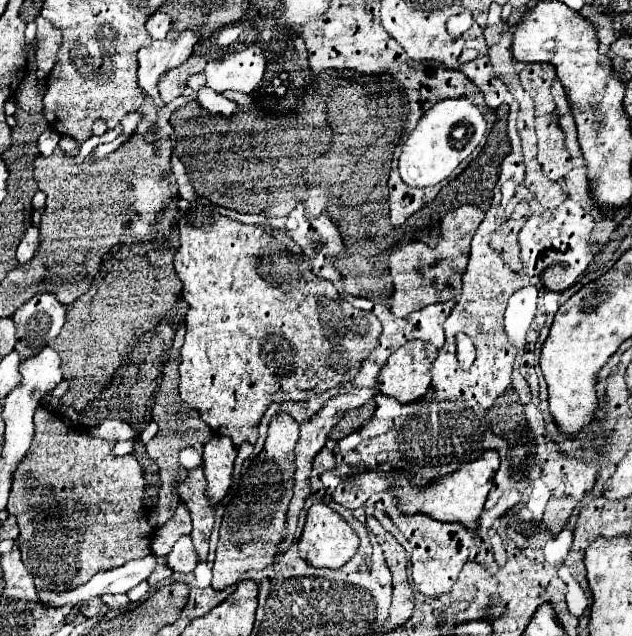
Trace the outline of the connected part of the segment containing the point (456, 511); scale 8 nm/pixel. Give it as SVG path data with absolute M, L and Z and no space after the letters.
M490 449L480 459L472 461L472 463L464 463L464 467L460 467L460 471L432 481L428 485L428 489L424 489L424 491L412 489L412 485L402 477L394 481L392 489L402 491L396 497L398 497L400 509L404 513L426 513L436 521L452 521L452 523L464 523L464 527L476 527L484 507L480 507L480 511L474 511L474 505L484 505L486 503L486 497L490 493L494 475L498 471L498 465L500 465L500 457L498 457L496 451Z

